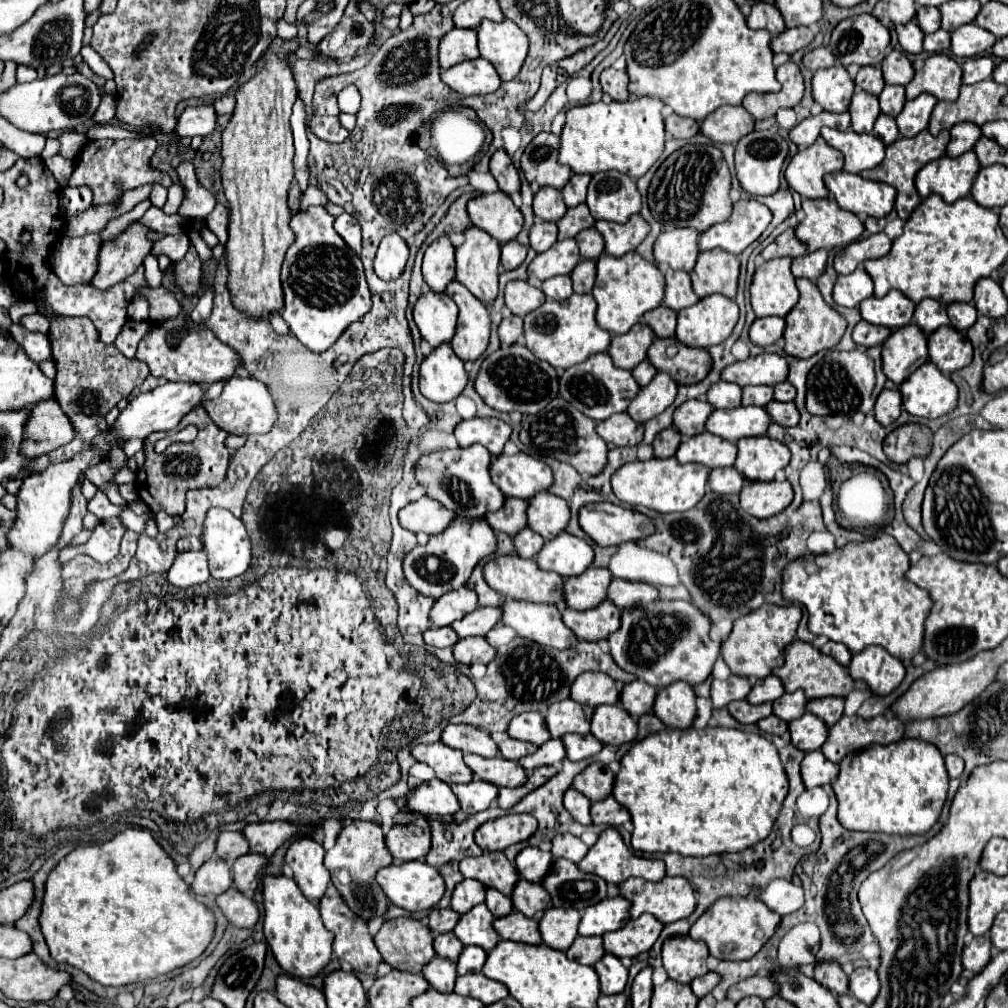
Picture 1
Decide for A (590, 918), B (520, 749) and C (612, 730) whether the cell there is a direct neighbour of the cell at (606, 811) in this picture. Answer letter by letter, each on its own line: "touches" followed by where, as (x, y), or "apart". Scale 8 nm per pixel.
A: apart
B: apart
C: apart

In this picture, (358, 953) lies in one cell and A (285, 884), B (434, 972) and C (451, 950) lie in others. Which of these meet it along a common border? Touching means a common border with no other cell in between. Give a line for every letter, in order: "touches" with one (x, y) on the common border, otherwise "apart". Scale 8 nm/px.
A: touches (327, 928)
B: apart
C: apart

